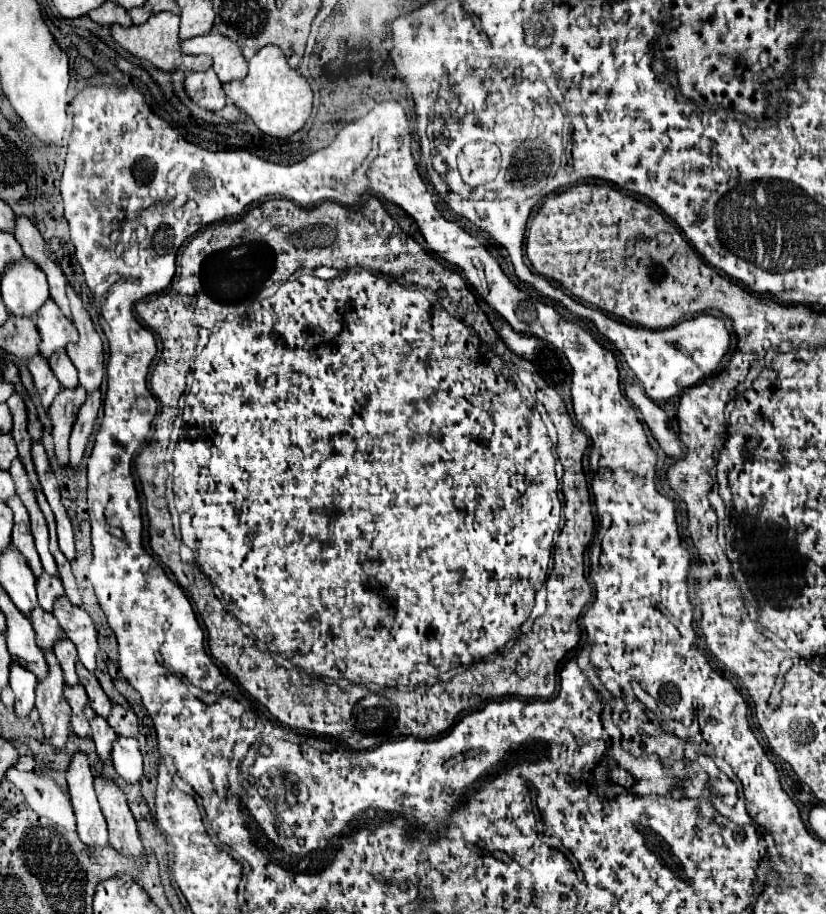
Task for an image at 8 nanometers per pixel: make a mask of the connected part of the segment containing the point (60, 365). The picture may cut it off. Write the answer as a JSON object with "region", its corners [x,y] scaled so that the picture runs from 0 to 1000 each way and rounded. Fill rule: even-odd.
{"region":[[[74,382],[74,386],[64,386],[64,391],[59,391],[59,399],[62,399],[64,408],[69,410],[69,415],[74,417],[74,423],[88,426],[88,423],[96,421],[93,404],[91,404],[91,399],[84,395],[79,382]]]}

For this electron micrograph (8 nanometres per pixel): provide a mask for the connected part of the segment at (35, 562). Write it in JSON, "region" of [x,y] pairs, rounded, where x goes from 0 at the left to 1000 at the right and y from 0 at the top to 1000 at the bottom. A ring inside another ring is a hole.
{"region":[[[16,542],[8,553],[16,557],[18,561],[18,574],[16,574],[16,585],[13,585],[13,594],[30,607],[33,612],[33,618],[38,620],[38,625],[42,629],[50,629],[52,627],[52,620],[50,620],[50,612],[45,609],[45,601],[42,601],[42,594],[40,594],[40,588],[38,588],[38,579],[35,579],[35,561],[30,557],[30,553],[25,553],[25,546],[21,542]]]}

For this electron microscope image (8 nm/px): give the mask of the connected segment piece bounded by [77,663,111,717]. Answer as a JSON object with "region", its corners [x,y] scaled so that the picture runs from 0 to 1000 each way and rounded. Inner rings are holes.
{"region":[[[93,725],[93,739],[96,739],[96,745],[100,747],[100,752],[105,754],[105,763],[108,763],[108,771],[110,776],[122,782],[122,784],[130,784],[132,782],[132,776],[134,776],[134,767],[132,763],[125,758],[117,741],[113,736],[108,736],[98,725]]]}

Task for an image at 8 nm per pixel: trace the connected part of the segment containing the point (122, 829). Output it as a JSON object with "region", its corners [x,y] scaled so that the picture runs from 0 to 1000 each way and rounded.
{"region":[[[125,848],[115,850],[115,865],[122,879],[122,887],[132,903],[132,922],[149,935],[168,940],[173,933],[173,925],[166,911],[166,903],[161,889],[154,883],[151,868],[144,859]]]}

